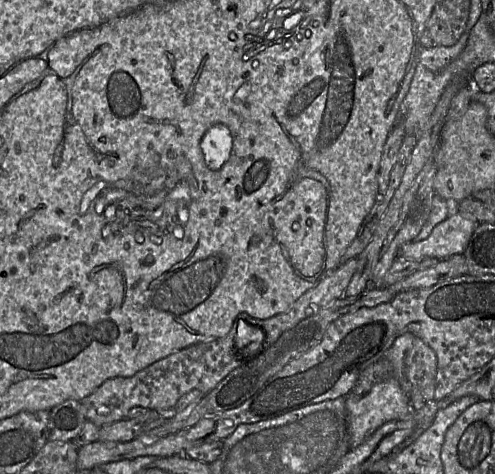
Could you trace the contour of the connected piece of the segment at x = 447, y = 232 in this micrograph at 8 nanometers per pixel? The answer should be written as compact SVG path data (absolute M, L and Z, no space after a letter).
M459 213L450 215L436 225L426 239L402 245L398 252L398 258L416 261L437 258L440 261L456 254L463 255L479 224Z

